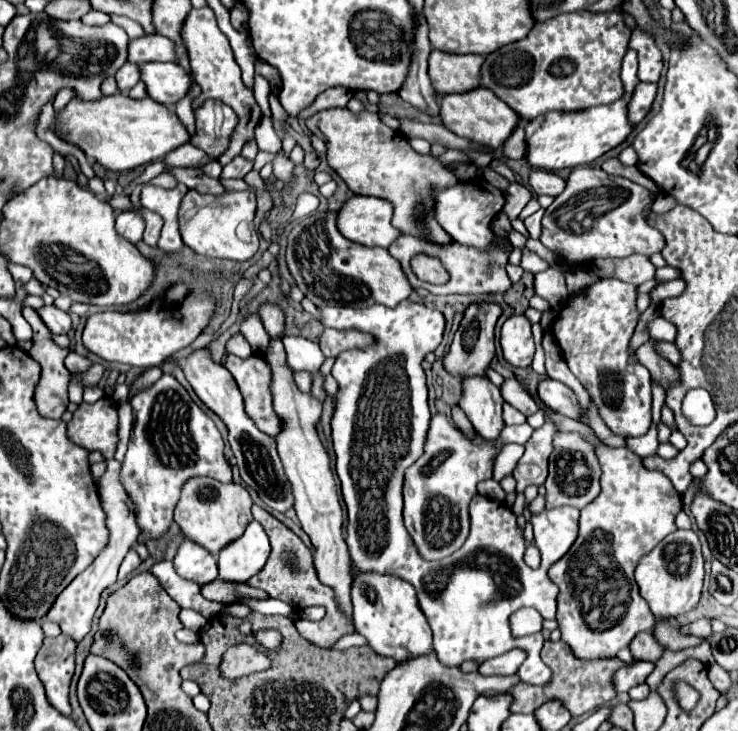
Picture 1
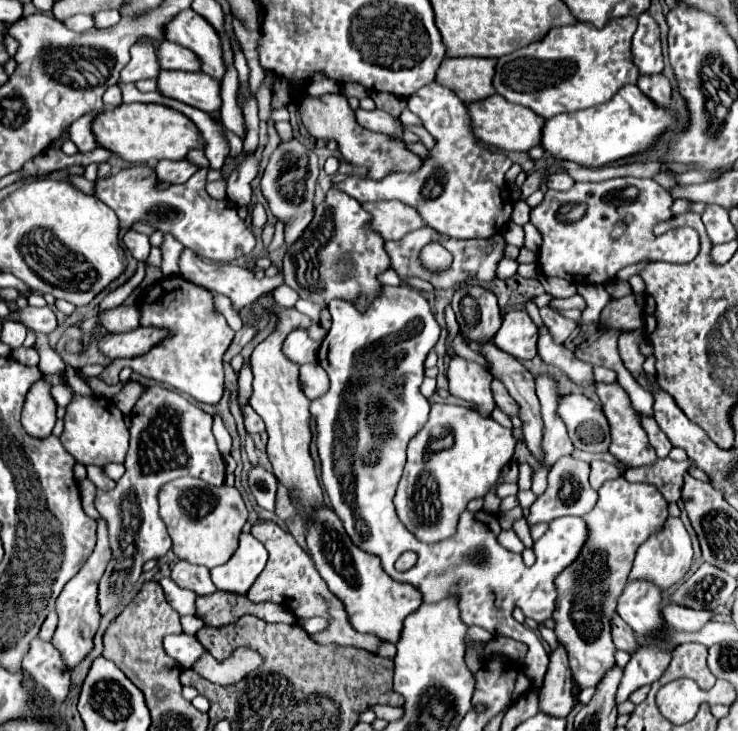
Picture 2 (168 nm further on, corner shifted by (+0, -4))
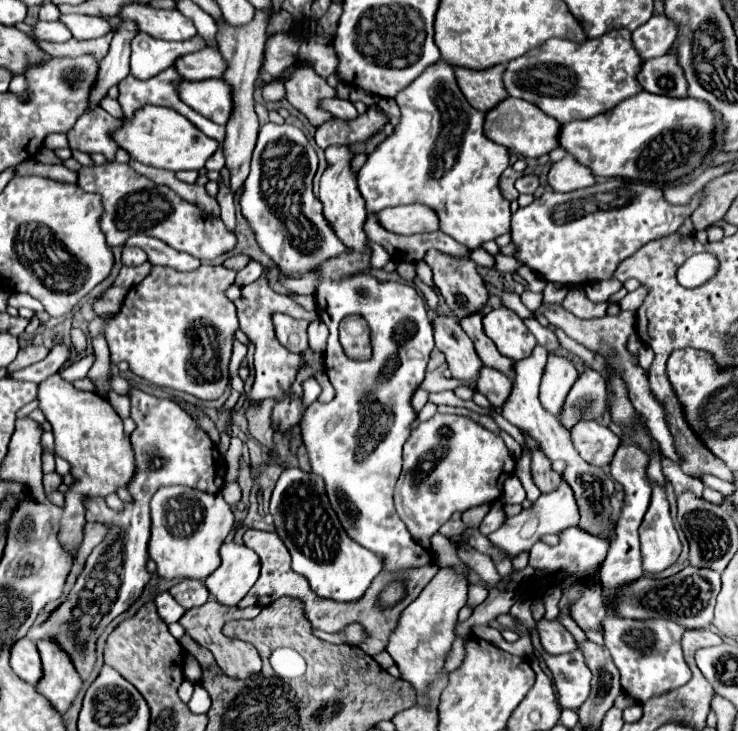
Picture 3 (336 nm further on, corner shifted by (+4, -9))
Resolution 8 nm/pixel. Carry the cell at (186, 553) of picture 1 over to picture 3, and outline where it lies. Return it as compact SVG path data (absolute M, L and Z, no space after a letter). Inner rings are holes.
M184 578L178 584L170 588L170 594L188 610L194 606L202 606L208 602L210 594L206 592L206 586L198 578Z

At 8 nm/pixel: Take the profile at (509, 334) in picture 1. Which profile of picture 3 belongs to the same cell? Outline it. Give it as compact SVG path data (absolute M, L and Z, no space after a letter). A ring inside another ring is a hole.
M498 308L488 312L482 318L486 336L496 344L498 352L502 356L516 360L522 360L524 356L532 354L532 348L536 348L536 338L528 332L522 318L516 316L516 312L508 308Z

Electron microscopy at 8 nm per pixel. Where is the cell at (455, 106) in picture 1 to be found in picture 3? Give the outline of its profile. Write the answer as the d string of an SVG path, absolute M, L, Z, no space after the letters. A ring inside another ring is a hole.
M504 98L498 106L486 112L484 120L484 134L490 140L506 146L508 150L524 158L540 158L542 154L548 154L550 150L558 148L558 130L560 124L554 118L546 116L538 106L518 98Z

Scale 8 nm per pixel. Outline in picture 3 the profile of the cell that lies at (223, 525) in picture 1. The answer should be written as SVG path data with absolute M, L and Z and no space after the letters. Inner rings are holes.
M162 486L156 490L150 502L152 508L152 538L148 552L158 566L162 578L206 578L220 566L220 546L234 526L234 512L222 494L208 494L184 486Z

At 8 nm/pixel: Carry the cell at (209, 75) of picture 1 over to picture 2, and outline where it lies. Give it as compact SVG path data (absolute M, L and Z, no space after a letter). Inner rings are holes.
M184 9L172 21L168 21L162 29L164 29L166 41L188 47L196 51L200 59L204 59L204 67L202 67L204 73L216 79L224 77L220 39L214 27L204 17L196 15L192 9Z

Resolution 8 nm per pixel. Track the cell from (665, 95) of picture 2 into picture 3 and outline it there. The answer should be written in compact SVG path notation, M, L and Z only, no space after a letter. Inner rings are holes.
M666 54L642 64L638 74L638 82L650 94L662 94L670 98L684 98L688 96L688 84L684 80L684 72L676 62L676 56Z

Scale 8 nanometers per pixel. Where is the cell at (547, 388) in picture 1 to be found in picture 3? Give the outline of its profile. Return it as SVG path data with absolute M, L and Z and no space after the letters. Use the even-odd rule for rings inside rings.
M580 420L580 424L576 424L570 430L572 436L572 444L578 450L578 454L594 466L608 466L618 444L620 438L606 426L594 422L594 420Z

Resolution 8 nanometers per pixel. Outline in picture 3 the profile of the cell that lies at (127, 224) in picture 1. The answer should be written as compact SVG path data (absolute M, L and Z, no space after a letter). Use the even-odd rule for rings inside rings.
M126 246L124 252L122 252L122 264L124 264L124 266L140 266L140 264L144 264L146 260L148 260L148 256L146 256L146 252L140 250L140 248L130 248L130 246Z

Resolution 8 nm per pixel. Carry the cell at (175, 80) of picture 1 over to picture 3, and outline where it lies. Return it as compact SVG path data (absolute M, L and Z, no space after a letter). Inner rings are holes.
M200 80L180 82L178 96L186 100L196 112L216 124L226 124L232 112L232 90L224 80Z

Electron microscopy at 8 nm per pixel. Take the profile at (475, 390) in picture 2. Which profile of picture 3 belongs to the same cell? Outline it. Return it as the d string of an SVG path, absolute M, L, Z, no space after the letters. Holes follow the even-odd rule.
M436 316L434 340L436 340L436 348L440 348L448 360L452 378L464 382L478 380L482 362L478 360L472 340L466 336L466 332L460 328L460 324L454 318Z

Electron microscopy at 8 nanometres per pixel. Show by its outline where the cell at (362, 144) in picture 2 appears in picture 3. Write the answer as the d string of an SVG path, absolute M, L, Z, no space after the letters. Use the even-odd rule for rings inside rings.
M298 64L286 82L286 100L300 114L304 114L314 128L332 118L332 114L320 106L326 98L336 98L336 90L330 88L326 80L320 78L308 64Z

